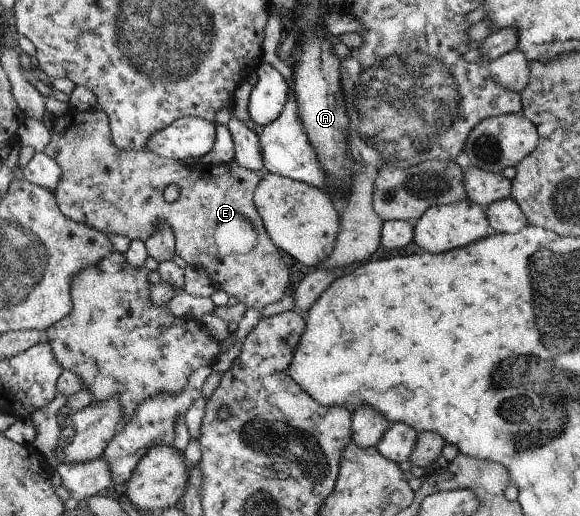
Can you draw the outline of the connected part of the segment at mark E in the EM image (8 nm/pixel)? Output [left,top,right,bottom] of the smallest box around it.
[43,108,290,310]

